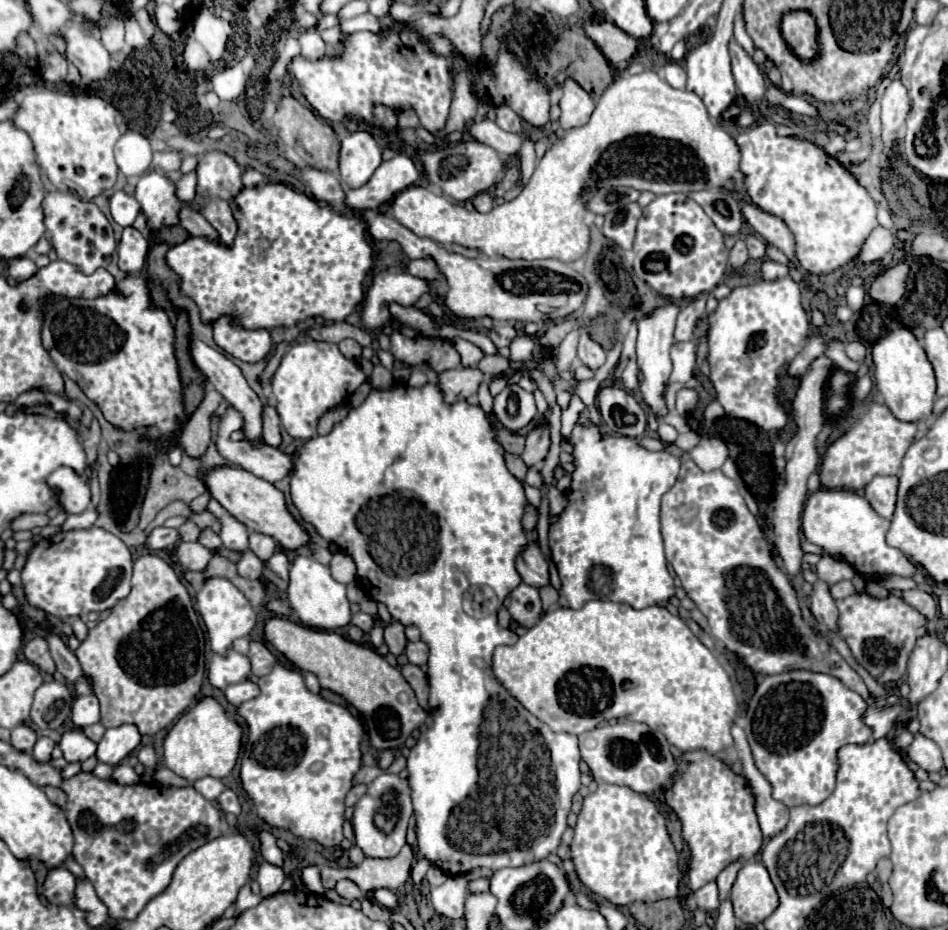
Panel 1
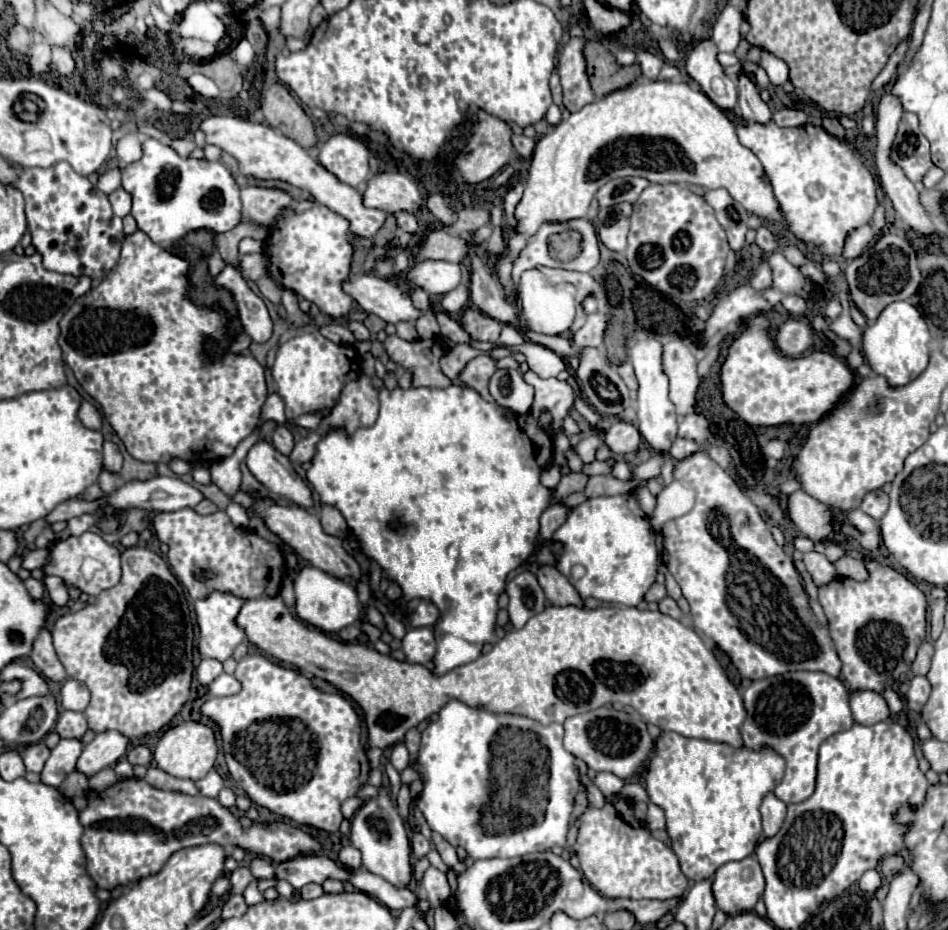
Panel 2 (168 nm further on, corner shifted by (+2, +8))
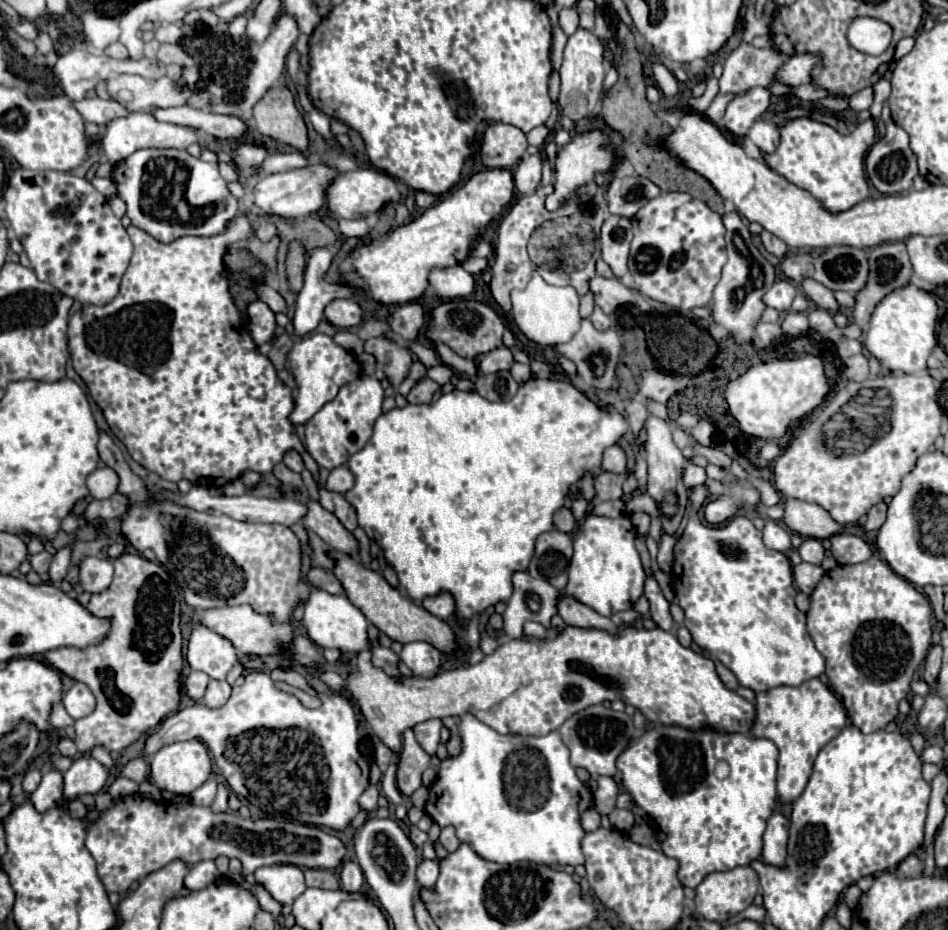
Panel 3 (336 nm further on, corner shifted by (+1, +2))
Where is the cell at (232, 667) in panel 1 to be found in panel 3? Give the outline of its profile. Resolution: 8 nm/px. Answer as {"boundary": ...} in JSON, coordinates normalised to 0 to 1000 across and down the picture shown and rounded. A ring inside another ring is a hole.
{"boundary":[[[201,722],[197,732],[195,732],[195,741],[197,741],[197,747],[206,754],[212,754],[214,747],[216,747],[216,741],[220,737],[223,728],[220,726],[214,726],[214,722]]]}

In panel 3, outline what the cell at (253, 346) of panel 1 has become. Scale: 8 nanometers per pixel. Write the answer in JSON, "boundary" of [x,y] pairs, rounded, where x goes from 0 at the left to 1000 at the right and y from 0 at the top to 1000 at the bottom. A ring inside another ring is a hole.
{"boundary":[[[267,324],[261,330],[261,339],[263,339],[263,356],[265,356],[267,367],[271,371],[284,369],[292,354],[290,337],[277,324]]]}

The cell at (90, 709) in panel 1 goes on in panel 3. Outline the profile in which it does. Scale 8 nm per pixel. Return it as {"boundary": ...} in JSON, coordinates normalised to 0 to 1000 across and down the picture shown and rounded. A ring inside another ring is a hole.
{"boundary":[[[79,734],[69,747],[66,747],[66,758],[71,762],[71,767],[77,773],[85,773],[90,769],[94,769],[100,762],[100,749],[94,743],[92,737],[88,734]]]}

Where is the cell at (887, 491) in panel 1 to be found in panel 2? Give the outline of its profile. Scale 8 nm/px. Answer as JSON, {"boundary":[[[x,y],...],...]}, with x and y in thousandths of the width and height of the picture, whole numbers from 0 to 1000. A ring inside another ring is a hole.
{"boundary":[[[930,526],[918,528],[918,530],[914,530],[907,547],[909,547],[911,552],[916,552],[918,556],[922,556],[924,560],[928,560],[930,554],[935,552],[935,547],[937,547],[937,532],[935,532]]]}

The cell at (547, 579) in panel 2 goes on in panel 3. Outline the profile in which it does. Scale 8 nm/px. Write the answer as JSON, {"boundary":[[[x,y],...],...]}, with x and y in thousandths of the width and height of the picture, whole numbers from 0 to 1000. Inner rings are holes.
{"boundary":[[[592,640],[592,644],[588,646],[588,657],[594,663],[594,668],[598,672],[604,674],[621,674],[621,676],[640,676],[640,678],[651,678],[651,674],[645,670],[642,663],[632,661],[630,657],[626,657],[623,653],[611,648],[607,642],[600,640]]]}

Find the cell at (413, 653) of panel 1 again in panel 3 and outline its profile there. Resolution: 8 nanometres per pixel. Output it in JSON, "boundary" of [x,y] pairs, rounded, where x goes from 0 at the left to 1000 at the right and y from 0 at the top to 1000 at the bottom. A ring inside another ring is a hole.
{"boundary":[[[448,689],[427,691],[423,700],[423,711],[442,728],[457,728],[465,715],[465,702]]]}

